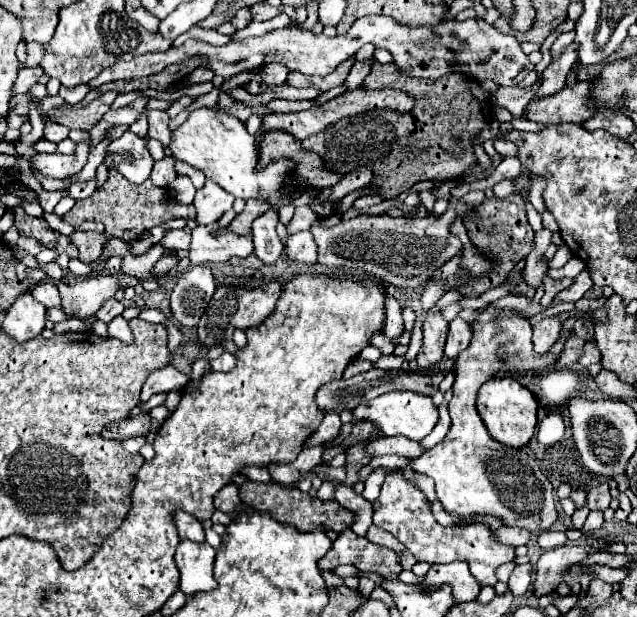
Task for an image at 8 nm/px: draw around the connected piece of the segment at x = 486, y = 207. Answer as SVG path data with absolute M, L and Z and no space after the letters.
M513 194L505 200L499 200L499 198L485 198L481 206L473 208L473 214L465 224L469 228L469 236L473 242L477 242L477 248L483 250L485 254L491 252L491 258L497 260L493 262L495 268L487 274L479 278L471 278L469 282L465 282L461 288L459 288L459 294L463 296L481 296L483 292L495 288L495 286L501 286L509 274L509 270L513 270L513 266L521 260L521 258L527 258L527 254L531 252L533 248L533 230L527 222L527 214L525 214L525 206L523 206L523 200L521 196Z

